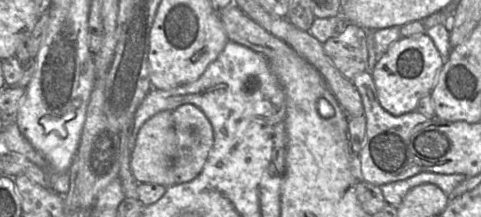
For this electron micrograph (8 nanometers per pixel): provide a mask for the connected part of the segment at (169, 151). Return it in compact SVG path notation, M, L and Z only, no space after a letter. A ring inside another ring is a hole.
M162 111L148 119L139 129L131 153L130 168L138 183L155 183L165 187L176 184L173 161L176 154L176 135L172 111Z

